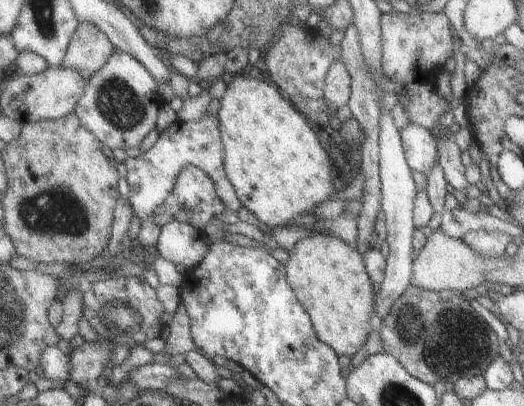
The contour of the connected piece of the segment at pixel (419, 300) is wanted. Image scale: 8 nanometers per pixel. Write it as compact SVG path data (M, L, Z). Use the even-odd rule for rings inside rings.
M409 285L393 303L387 317L376 323L383 345L382 352L395 357L407 374L430 385L455 384L461 377L483 376L485 367L493 361L493 357L500 355L501 340L487 323L488 318L477 315L461 295L461 292L452 290L434 291Z

